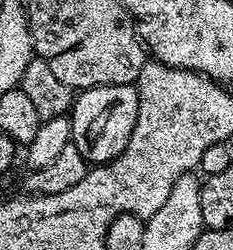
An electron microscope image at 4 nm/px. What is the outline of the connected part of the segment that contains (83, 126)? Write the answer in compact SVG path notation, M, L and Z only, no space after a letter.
M94 86L91 90L83 90L74 99L73 107L68 115L70 120L70 140L84 156L87 163L101 164L111 162L128 144L128 136L132 136L132 128L136 128L138 115L138 92L134 86Z

